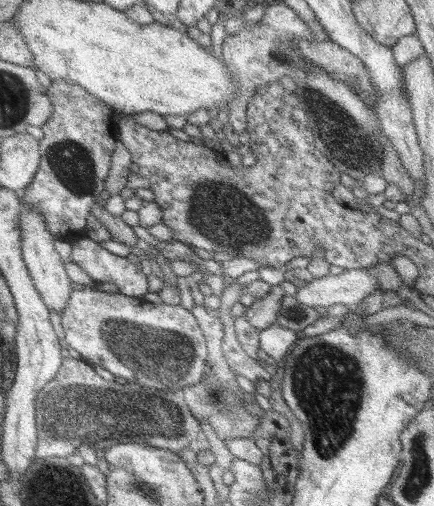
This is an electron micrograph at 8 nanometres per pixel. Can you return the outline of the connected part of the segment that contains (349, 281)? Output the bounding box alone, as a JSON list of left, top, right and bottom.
[295,268,380,308]

